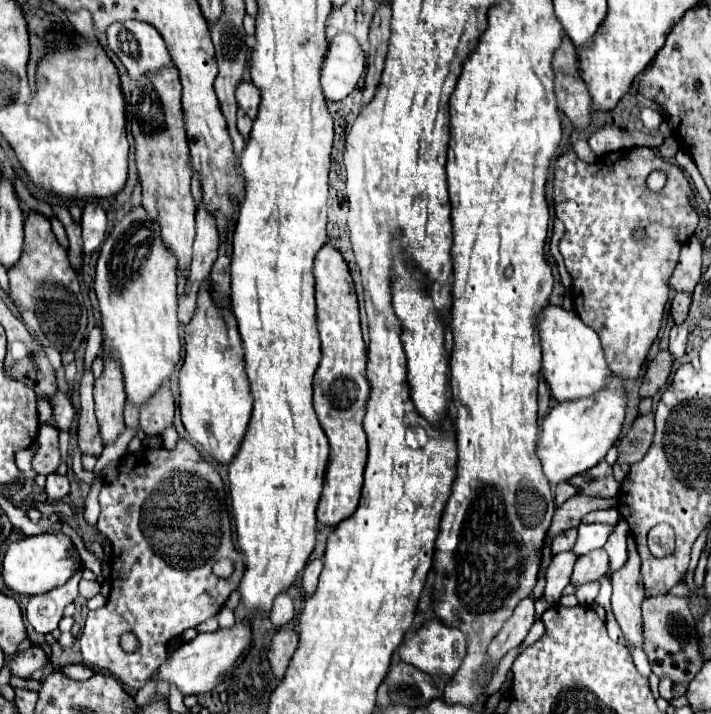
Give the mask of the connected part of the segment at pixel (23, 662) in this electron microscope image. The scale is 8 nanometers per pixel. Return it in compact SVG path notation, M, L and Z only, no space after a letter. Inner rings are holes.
M29 647L21 653L13 653L7 659L7 665L11 669L11 675L21 677L21 679L29 679L31 673L35 673L37 669L41 669L47 663L47 655L41 647Z

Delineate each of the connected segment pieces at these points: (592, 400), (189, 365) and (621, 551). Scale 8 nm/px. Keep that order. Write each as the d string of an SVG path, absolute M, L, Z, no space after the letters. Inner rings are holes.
M613 377L607 383L607 389L603 389L599 395L567 401L555 405L549 415L545 417L537 441L537 457L543 465L545 477L551 485L559 485L563 481L569 481L571 477L589 471L599 461L603 461L605 453L613 447L613 443L619 439L623 419L625 419L625 389L623 379Z
M209 279L199 291L195 315L185 327L185 363L179 373L179 389L179 411L189 439L217 463L229 465L247 433L253 397L243 367L243 345L237 321L233 313L223 313L223 309L215 307L209 293Z
M621 519L621 523L613 529L611 537L607 539L604 549L607 549L609 555L609 567L611 571L617 571L619 567L623 567L627 563L627 537L629 533L629 525L625 519Z

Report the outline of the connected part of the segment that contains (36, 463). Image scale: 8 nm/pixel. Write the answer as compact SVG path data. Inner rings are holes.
M51 425L39 427L39 451L33 459L33 467L41 475L55 473L61 465L61 451L59 451L59 429Z

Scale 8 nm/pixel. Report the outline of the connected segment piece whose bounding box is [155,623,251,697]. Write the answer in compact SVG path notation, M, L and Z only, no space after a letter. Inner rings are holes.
M235 623L231 629L217 629L215 633L197 633L189 643L183 643L179 649L169 655L163 665L155 671L157 681L167 681L177 687L183 697L199 695L215 689L225 677L229 677L243 657L245 649L251 645L251 627L245 623Z

